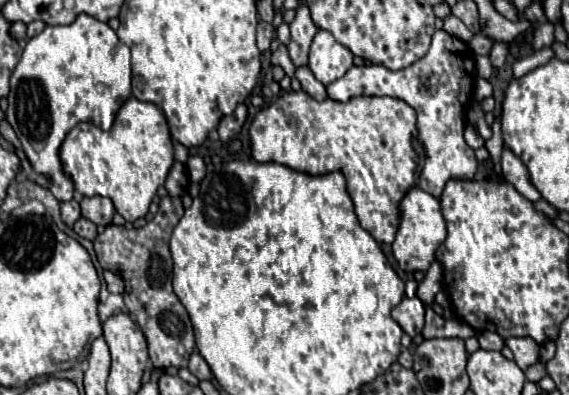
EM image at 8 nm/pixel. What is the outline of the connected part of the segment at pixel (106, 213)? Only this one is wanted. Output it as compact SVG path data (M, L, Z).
M92 196L92 198L82 198L82 216L92 220L94 224L110 224L115 214L113 202L106 197Z

